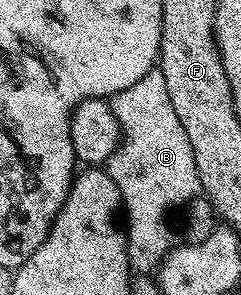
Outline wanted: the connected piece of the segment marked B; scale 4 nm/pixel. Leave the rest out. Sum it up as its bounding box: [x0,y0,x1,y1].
[105,68,200,276]

